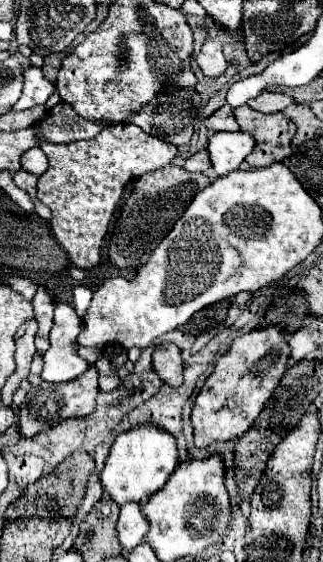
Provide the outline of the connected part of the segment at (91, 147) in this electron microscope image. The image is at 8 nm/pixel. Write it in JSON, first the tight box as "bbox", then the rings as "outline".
{"bbox":[37,124,179,270],"outline":[[[135,124],[103,128],[91,140],[67,144],[53,144],[38,138],[38,145],[49,158],[49,170],[37,182],[37,198],[51,208],[55,239],[65,246],[71,263],[83,270],[101,262],[103,238],[125,184],[139,174],[171,164],[171,160],[179,156],[173,144],[143,132]]]}

